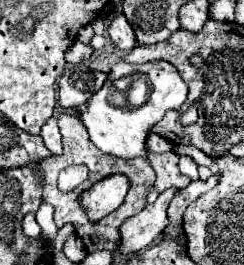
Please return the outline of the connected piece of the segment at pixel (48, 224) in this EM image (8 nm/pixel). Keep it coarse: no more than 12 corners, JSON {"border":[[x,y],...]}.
{"border":[[41,203],[35,219],[45,239],[53,241],[59,233],[53,221],[53,207]]}

